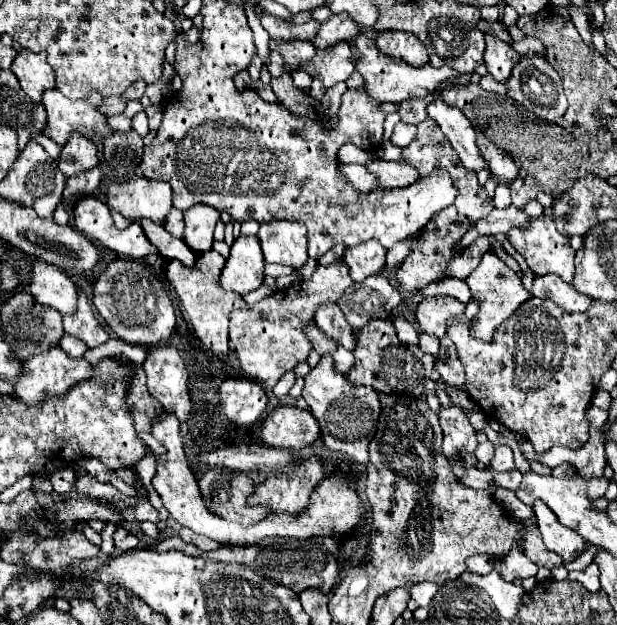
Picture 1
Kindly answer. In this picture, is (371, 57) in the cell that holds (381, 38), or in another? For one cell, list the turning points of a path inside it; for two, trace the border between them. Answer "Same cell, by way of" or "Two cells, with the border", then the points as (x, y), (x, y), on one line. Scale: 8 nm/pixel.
Two cells, with the border (375, 38), (376, 47), (380, 50), (380, 53), (388, 55), (388, 57), (395, 57), (405, 61), (408, 65), (416, 67), (429, 64)

